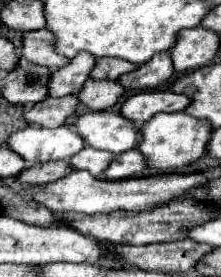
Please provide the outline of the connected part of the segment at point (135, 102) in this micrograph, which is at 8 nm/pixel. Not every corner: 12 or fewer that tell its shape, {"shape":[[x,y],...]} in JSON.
{"shape":[[171,90],[129,96],[121,114],[141,126],[159,112],[179,112],[191,98]]}

